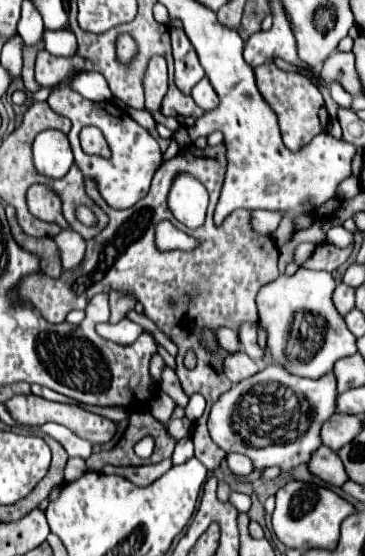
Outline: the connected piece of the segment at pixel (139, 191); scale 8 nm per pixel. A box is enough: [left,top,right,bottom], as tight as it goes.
[48,74,162,210]

